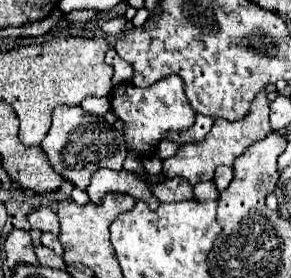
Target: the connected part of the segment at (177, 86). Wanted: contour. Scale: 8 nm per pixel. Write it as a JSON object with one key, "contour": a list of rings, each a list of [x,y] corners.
{"contour":[[[177,76],[163,78],[157,82],[157,86],[149,86],[149,90],[141,90],[133,84],[117,86],[111,94],[111,108],[117,118],[123,120],[123,132],[127,148],[133,150],[141,160],[155,154],[157,144],[169,134],[169,132],[183,132],[189,130],[195,124],[195,110],[189,106],[189,100],[185,98],[183,82]]]}

